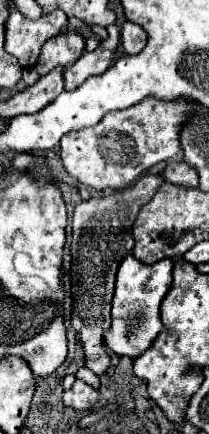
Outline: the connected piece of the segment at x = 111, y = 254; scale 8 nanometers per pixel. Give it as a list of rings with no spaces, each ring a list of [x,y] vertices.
[[[145,175],[135,185],[115,191],[105,197],[91,197],[75,207],[73,213],[73,241],[71,241],[71,327],[75,333],[81,333],[79,339],[85,351],[85,365],[95,375],[105,375],[111,357],[103,345],[103,333],[111,327],[111,299],[115,291],[115,275],[119,263],[125,255],[131,253],[135,241],[131,235],[131,227],[141,211],[147,205],[155,191],[163,185],[159,175]]]

